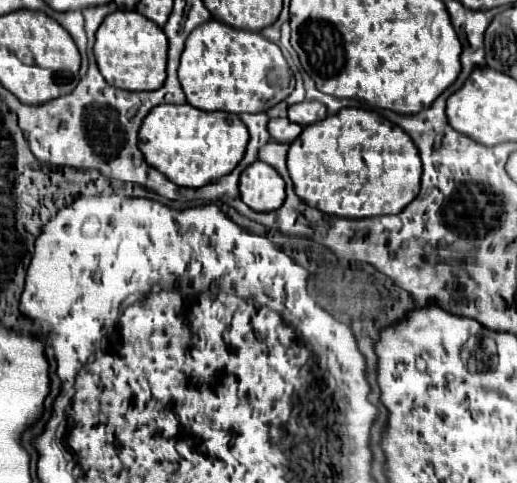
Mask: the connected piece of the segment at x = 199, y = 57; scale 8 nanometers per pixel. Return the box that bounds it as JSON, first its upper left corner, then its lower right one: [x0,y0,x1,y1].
[179,20,295,114]

